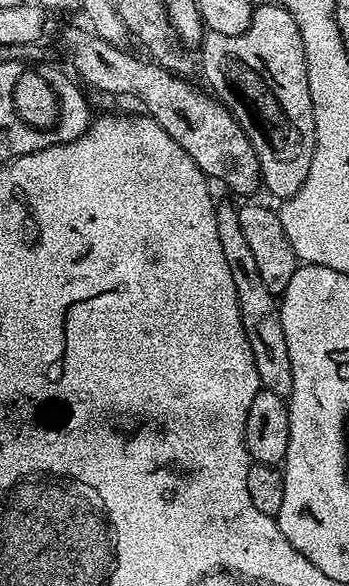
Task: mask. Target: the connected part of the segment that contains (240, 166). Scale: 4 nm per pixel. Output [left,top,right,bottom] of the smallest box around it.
[63,29,262,197]

